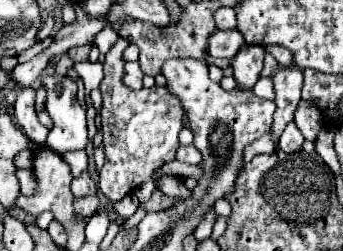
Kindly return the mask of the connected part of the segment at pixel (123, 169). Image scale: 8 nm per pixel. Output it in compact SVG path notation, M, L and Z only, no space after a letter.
M119 38L105 56L105 80L99 90L103 94L101 108L101 128L105 144L105 164L99 170L99 190L111 200L119 202L131 194L139 184L151 180L153 172L175 158L179 148L179 132L183 128L183 108L179 98L171 94L165 86L131 90L121 82L121 64L123 52L129 46L125 38Z

